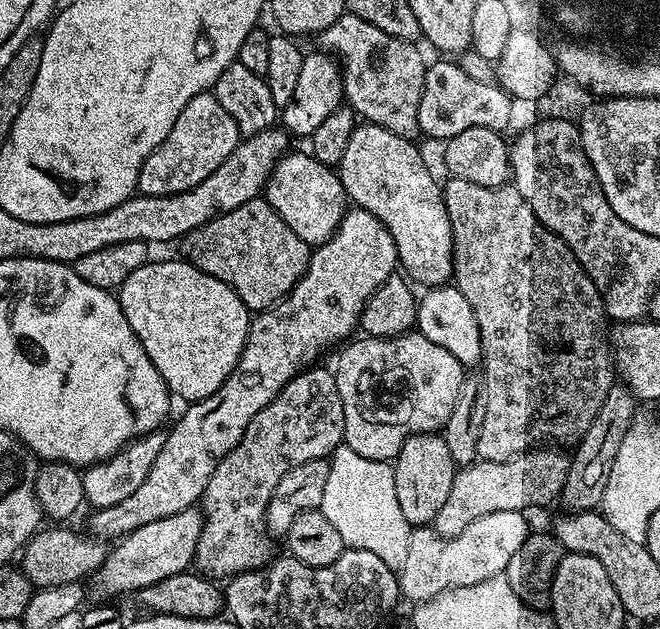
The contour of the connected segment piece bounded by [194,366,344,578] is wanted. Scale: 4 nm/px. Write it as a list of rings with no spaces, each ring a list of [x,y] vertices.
[[[312,366],[287,384],[269,404],[262,406],[258,414],[246,426],[246,434],[242,434],[242,442],[226,454],[218,462],[210,482],[202,497],[202,515],[204,525],[198,538],[194,568],[201,576],[209,578],[231,578],[239,572],[249,572],[251,568],[262,568],[273,559],[273,537],[270,535],[264,516],[268,512],[268,503],[278,490],[278,482],[286,478],[294,466],[302,466],[302,462],[323,460],[331,457],[337,448],[344,444],[344,411],[342,410],[342,394],[338,394],[335,371],[328,372],[321,366]]]

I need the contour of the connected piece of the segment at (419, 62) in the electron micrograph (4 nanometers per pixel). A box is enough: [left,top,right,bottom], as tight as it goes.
[319,14,426,141]

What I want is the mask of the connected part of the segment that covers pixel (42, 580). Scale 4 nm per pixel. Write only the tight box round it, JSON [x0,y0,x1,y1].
[18,526,110,589]

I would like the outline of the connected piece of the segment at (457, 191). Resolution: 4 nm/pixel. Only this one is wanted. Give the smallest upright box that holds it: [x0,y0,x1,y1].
[442,178,614,462]

